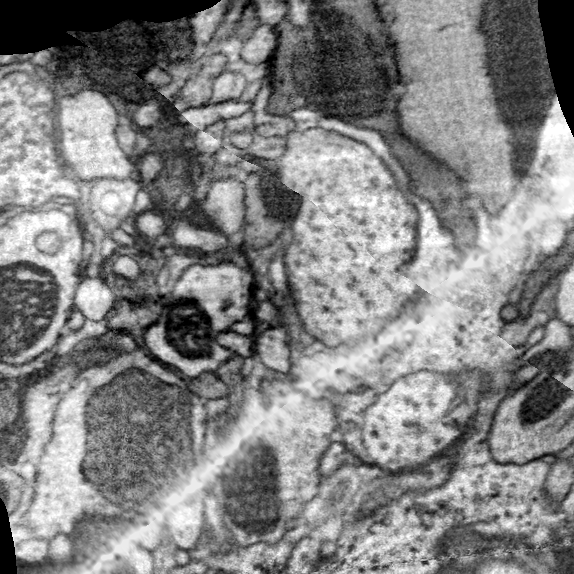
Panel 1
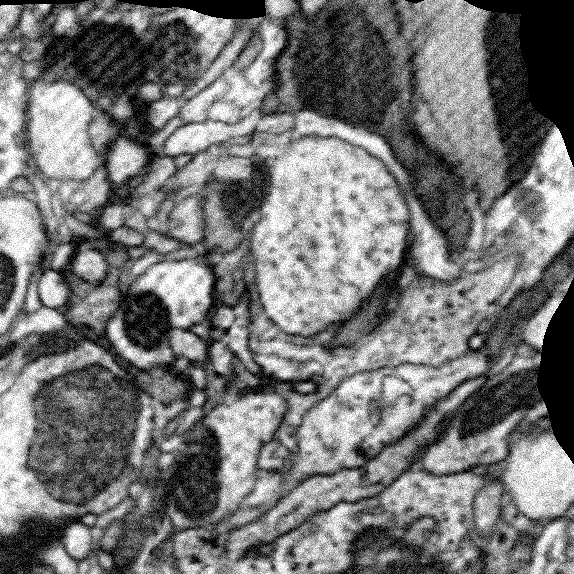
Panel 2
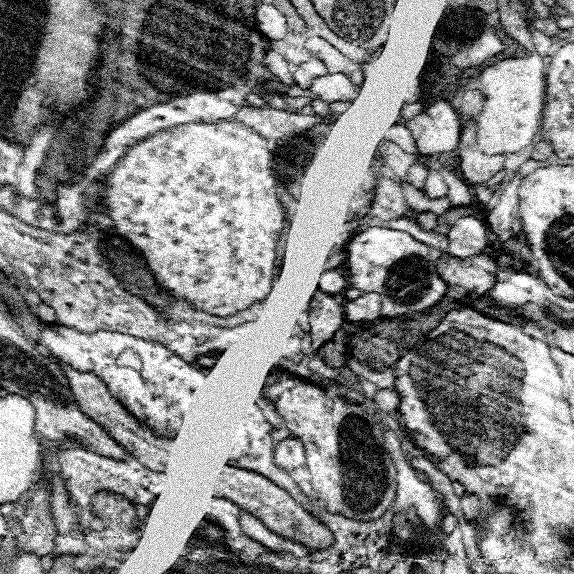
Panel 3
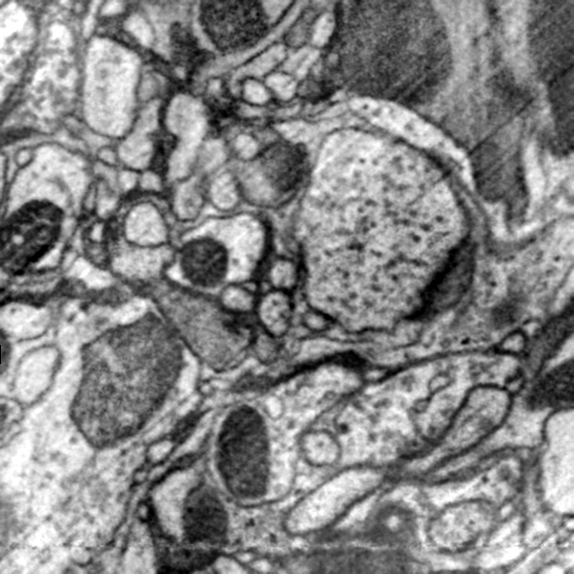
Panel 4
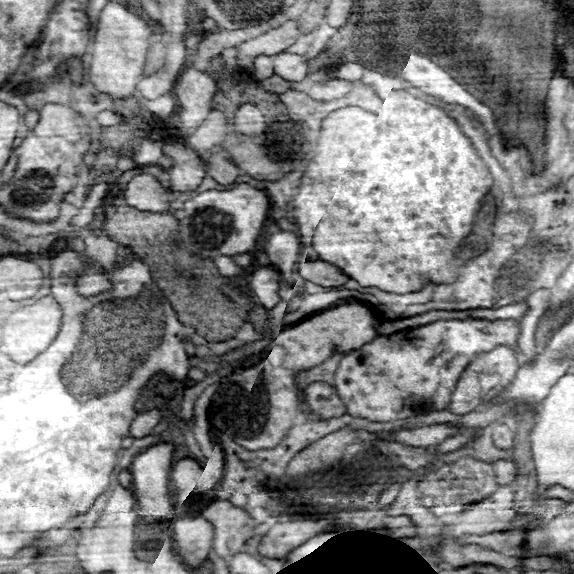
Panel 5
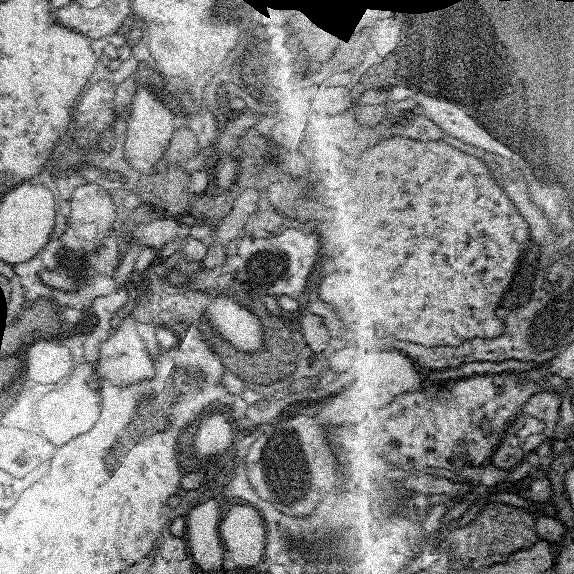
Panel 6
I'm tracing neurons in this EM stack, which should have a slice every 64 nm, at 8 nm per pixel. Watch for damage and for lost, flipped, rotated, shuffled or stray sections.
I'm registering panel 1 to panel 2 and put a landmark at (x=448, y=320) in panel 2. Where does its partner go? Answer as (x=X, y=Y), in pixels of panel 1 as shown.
(x=476, y=297)

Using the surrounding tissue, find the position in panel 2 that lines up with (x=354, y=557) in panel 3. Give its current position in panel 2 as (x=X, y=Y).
(x=211, y=561)

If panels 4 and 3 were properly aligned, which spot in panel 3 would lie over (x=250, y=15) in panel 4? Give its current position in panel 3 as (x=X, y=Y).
(x=341, y=11)

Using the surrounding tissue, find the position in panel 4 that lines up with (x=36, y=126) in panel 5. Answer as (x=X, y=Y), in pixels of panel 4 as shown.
(x=31, y=166)

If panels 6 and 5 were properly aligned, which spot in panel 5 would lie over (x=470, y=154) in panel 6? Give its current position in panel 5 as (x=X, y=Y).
(x=439, y=102)

